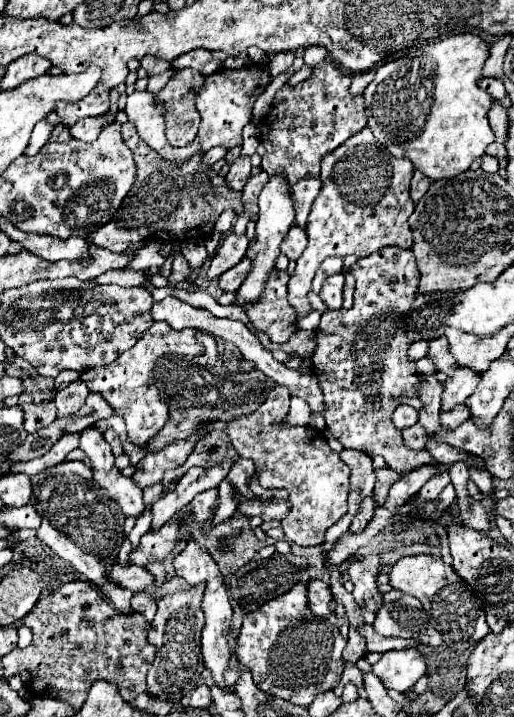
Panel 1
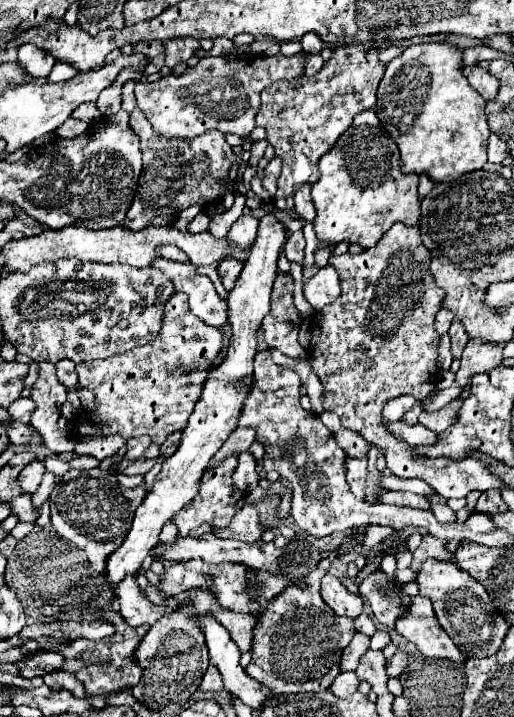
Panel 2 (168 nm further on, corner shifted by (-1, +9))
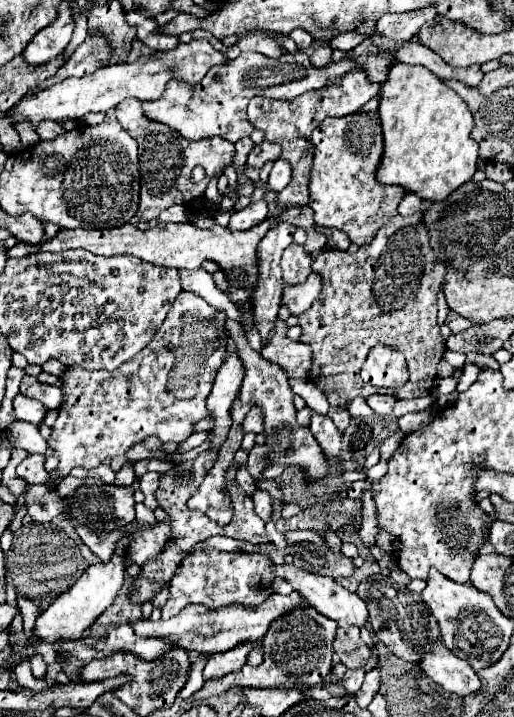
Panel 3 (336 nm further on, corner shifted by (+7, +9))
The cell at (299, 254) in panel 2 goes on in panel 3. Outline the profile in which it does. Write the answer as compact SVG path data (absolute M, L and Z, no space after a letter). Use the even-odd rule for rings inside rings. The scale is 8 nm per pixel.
M290 243L284 253L282 253L282 261L280 261L280 267L282 267L282 273L284 273L284 283L286 285L298 285L302 281L306 281L306 277L310 275L310 255L304 251L302 245L296 245L296 243Z

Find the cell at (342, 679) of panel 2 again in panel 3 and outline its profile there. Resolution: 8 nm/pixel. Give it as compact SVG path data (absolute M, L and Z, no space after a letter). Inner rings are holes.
M354 669L354 671L346 671L344 673L344 677L342 677L342 687L350 693L350 695L356 695L358 693L358 689L360 689L360 685L362 685L362 679L364 679L364 669Z

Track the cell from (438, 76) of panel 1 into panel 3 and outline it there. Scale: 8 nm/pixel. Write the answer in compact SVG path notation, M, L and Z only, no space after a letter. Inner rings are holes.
M396 61L380 89L380 123L384 133L384 157L378 181L402 185L426 201L446 199L458 185L472 179L478 159L478 143L470 137L474 119L468 105L424 65Z

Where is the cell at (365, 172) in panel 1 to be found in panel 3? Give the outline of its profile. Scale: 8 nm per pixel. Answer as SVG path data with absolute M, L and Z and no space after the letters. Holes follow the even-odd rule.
M378 97L368 101L356 113L344 117L328 117L312 131L314 163L310 171L310 207L320 227L336 227L344 231L352 243L370 243L376 231L394 215L398 203L406 195L400 185L384 185L376 179L384 153L384 139L378 119Z

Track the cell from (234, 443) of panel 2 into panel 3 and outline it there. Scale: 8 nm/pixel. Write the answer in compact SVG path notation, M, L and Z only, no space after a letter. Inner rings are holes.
M252 407L250 413L244 417L242 431L244 433L260 433L262 431L262 413L258 413L258 409Z

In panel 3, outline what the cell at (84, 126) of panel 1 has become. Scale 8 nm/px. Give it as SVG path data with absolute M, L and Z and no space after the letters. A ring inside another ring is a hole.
M42 121L42 125L38 125L36 133L40 135L40 139L56 139L58 135L62 135L66 129L62 127L62 123L58 121Z

